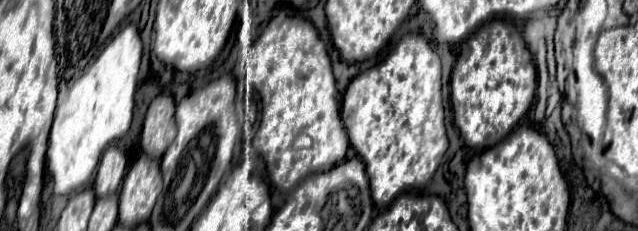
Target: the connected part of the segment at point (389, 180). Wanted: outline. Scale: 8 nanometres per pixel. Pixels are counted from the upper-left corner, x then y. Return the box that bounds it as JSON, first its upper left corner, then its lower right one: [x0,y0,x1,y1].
[342,33,448,207]

